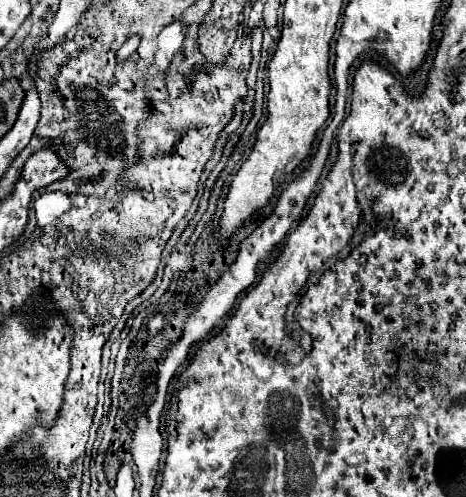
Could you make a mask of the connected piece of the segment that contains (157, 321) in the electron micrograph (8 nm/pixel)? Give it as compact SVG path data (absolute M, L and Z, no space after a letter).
M157 313L157 315L151 317L151 321L147 323L147 329L149 329L151 335L157 335L157 333L161 333L167 325L169 325L169 321L165 319L165 315L163 315L163 313Z

